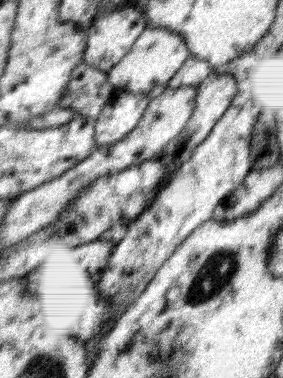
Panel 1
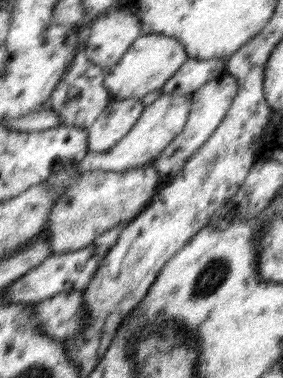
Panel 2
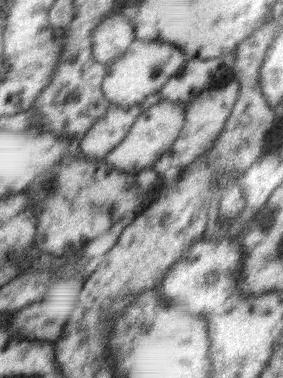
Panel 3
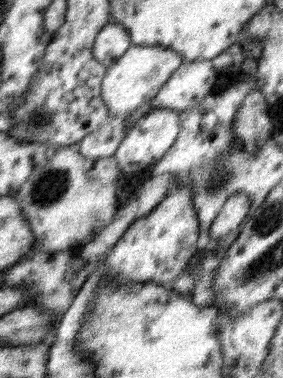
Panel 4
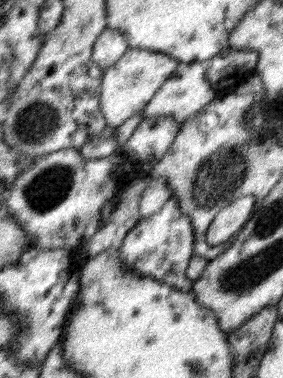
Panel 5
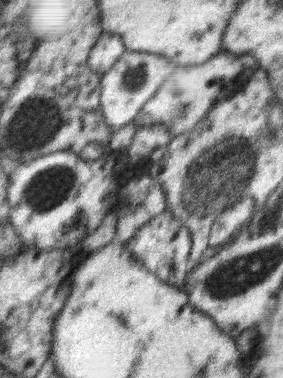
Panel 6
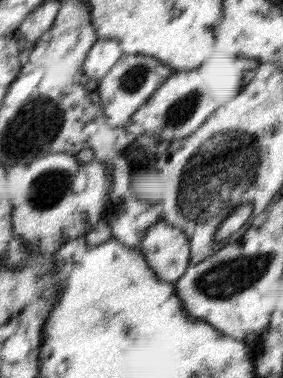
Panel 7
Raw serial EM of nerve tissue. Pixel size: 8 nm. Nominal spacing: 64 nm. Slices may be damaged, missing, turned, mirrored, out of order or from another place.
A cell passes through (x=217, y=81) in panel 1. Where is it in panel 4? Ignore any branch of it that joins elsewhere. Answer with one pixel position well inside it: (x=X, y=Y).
(x=205, y=155)

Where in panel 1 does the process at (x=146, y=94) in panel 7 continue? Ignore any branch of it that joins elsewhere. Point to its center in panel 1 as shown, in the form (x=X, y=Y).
(x=158, y=54)

